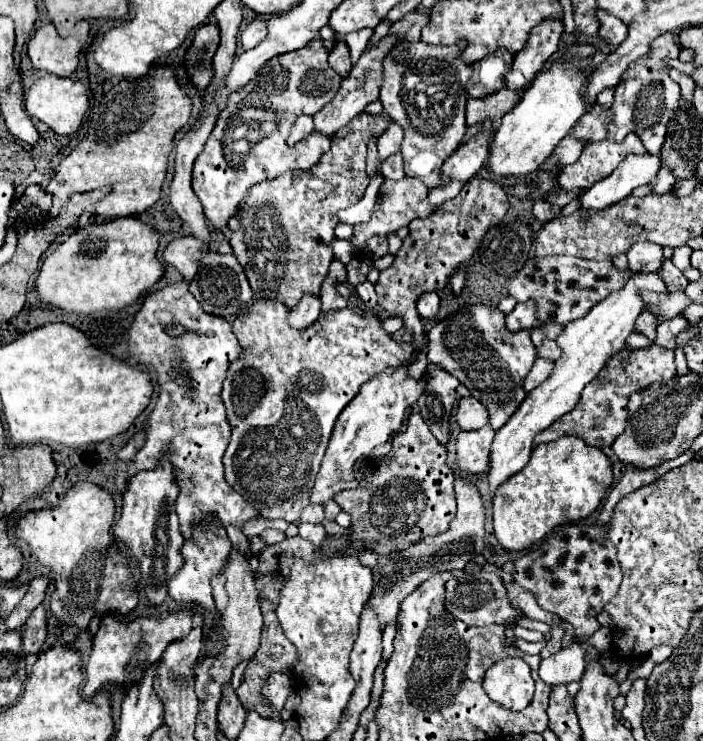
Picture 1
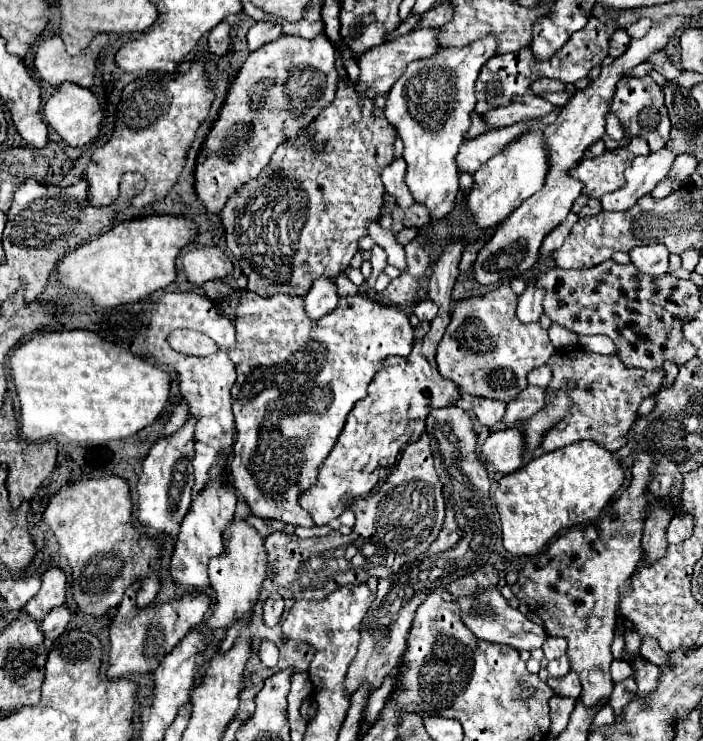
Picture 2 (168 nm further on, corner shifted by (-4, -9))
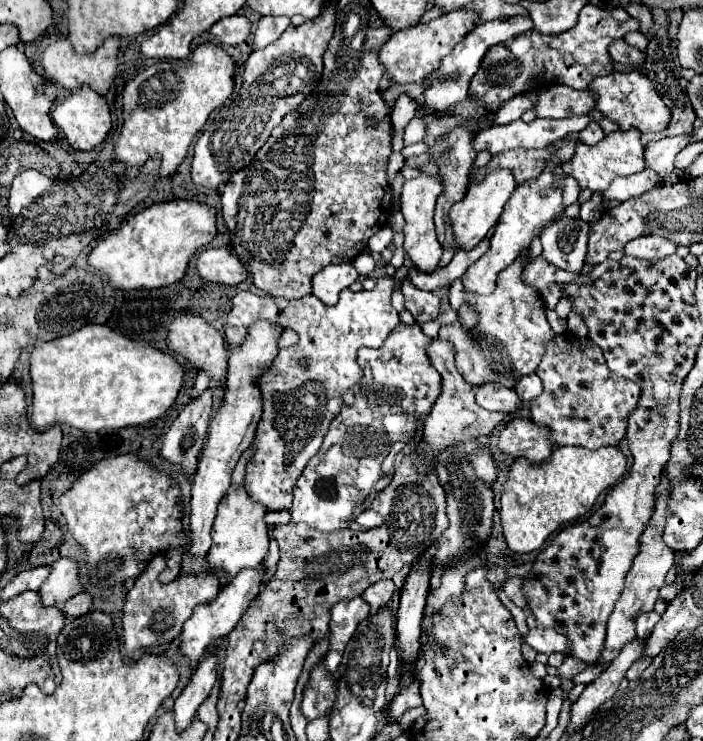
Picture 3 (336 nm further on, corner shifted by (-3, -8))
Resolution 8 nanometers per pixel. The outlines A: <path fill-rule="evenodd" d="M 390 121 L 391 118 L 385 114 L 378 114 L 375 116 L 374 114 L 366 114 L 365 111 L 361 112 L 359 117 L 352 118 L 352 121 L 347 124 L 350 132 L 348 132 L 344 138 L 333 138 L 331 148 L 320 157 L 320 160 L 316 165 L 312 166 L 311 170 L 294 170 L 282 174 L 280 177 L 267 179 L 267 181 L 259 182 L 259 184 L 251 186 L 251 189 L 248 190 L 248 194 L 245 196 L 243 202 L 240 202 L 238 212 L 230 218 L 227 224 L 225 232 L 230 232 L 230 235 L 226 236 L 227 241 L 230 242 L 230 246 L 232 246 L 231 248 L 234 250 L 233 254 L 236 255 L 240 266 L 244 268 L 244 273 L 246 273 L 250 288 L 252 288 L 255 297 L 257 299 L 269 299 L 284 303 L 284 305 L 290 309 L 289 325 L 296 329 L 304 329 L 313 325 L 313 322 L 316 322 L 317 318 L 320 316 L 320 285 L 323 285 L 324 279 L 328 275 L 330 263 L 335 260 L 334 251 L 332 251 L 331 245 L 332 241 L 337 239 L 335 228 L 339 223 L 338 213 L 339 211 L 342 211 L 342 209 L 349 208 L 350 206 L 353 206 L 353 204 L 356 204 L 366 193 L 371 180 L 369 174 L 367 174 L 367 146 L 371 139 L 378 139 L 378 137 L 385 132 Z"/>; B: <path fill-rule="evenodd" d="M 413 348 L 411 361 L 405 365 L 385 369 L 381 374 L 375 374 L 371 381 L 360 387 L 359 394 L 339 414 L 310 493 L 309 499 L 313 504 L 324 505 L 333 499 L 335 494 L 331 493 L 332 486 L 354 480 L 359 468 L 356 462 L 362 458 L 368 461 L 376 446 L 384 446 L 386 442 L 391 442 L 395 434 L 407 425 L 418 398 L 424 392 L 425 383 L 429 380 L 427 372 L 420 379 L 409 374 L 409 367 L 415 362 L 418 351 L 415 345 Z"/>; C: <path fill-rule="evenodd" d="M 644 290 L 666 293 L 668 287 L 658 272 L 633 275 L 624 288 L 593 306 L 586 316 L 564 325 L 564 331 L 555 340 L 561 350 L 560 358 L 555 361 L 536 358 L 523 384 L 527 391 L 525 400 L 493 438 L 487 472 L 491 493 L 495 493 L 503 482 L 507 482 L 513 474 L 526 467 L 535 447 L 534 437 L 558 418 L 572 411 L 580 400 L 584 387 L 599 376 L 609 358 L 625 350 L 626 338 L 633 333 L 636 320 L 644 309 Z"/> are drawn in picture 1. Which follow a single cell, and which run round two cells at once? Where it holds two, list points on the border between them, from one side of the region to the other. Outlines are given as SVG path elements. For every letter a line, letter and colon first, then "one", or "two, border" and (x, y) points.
A: two, border (318, 296), (307, 292), (290, 309)
B: one
C: two, border (554, 361), (547, 377), (527, 393)

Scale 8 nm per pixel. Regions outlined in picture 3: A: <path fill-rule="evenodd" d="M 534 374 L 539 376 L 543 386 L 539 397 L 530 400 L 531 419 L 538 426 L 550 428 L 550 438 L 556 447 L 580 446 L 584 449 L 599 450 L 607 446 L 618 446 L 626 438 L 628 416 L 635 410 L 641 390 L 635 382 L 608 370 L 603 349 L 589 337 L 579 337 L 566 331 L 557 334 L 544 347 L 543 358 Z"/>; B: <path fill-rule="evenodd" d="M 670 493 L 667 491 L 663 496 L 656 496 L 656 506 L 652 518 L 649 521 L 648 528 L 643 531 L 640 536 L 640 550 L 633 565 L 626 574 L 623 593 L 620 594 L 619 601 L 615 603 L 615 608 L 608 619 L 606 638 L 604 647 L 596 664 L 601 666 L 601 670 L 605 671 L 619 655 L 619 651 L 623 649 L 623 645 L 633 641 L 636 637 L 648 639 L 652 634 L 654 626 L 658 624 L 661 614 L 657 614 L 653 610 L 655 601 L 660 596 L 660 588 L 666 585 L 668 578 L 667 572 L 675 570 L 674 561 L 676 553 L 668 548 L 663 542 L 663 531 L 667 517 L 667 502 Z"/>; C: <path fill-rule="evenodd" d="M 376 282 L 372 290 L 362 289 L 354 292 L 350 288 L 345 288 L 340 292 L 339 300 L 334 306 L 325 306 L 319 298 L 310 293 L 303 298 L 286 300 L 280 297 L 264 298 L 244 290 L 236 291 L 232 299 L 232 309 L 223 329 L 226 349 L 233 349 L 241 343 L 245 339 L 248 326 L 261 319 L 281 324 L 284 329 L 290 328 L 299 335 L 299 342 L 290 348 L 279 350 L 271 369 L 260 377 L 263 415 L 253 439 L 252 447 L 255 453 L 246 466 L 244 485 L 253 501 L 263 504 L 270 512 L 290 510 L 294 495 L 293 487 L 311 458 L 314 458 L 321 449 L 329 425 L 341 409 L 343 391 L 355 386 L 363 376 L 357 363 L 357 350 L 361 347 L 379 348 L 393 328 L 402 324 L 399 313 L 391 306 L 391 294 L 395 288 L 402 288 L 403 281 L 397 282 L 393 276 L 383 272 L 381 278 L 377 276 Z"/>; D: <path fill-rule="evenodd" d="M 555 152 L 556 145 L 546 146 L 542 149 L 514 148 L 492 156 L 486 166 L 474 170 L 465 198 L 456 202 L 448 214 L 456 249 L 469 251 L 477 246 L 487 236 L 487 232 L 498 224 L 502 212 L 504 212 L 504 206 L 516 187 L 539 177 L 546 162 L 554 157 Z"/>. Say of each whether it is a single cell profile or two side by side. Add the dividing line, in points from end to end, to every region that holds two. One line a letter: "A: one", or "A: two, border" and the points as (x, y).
A: one
B: two, border (653, 610), (641, 613), (634, 621), (634, 630), (637, 636)
C: one
D: two, border (471, 182), (481, 181), (497, 168), (506, 168), (513, 176), (514, 182), (517, 185)

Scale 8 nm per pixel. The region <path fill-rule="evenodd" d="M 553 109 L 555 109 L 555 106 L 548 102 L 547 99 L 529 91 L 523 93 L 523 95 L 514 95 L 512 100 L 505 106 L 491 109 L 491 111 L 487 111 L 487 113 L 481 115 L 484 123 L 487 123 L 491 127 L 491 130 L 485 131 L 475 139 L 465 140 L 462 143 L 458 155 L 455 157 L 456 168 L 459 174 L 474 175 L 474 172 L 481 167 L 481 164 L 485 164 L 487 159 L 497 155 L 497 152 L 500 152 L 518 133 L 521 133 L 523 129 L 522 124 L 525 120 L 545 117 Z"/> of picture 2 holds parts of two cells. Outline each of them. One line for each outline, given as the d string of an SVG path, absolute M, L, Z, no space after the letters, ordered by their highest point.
M532 92L514 95L512 100L503 107L491 109L482 116L484 123L491 128L502 128L515 123L524 123L531 118L541 118L555 109L552 103Z
M515 123L502 128L491 128L475 139L465 140L455 157L459 174L474 175L481 164L497 155L522 129L522 123Z

